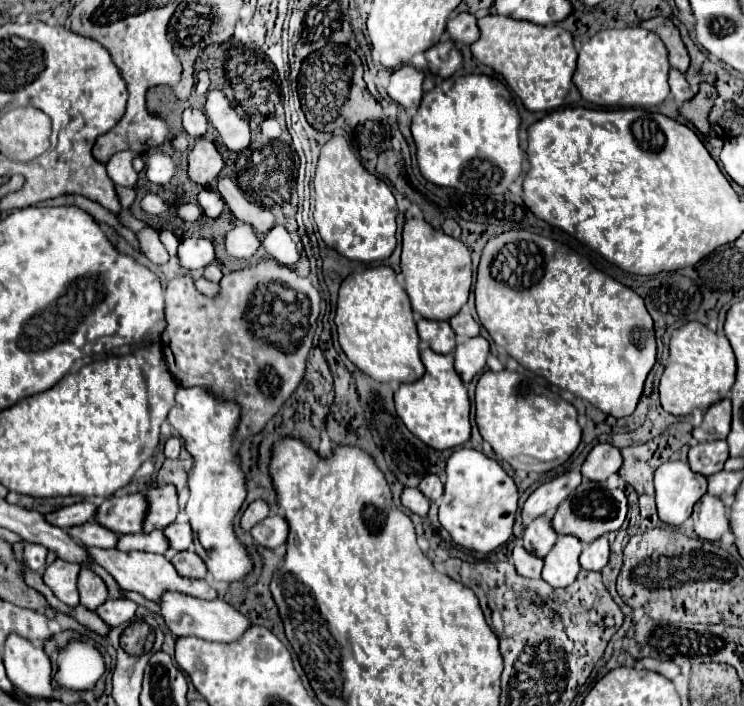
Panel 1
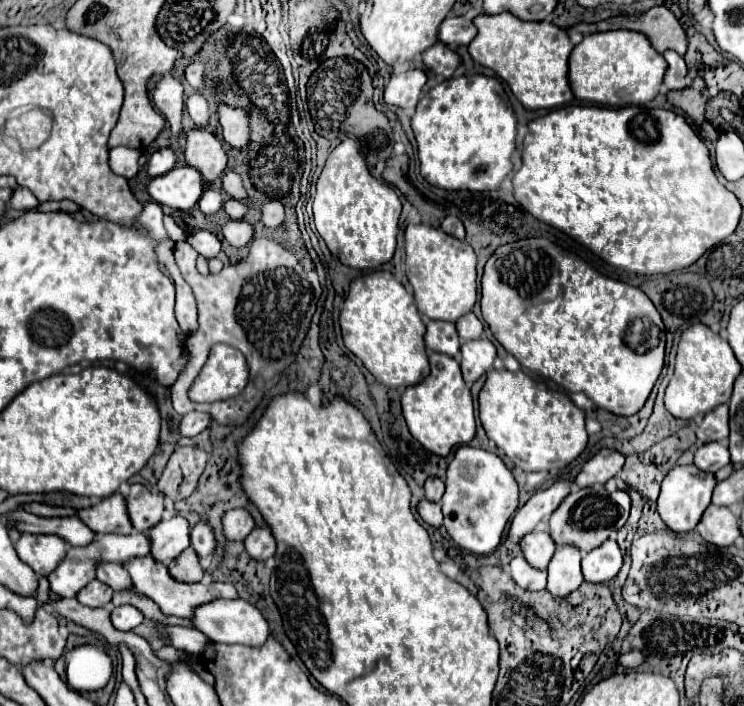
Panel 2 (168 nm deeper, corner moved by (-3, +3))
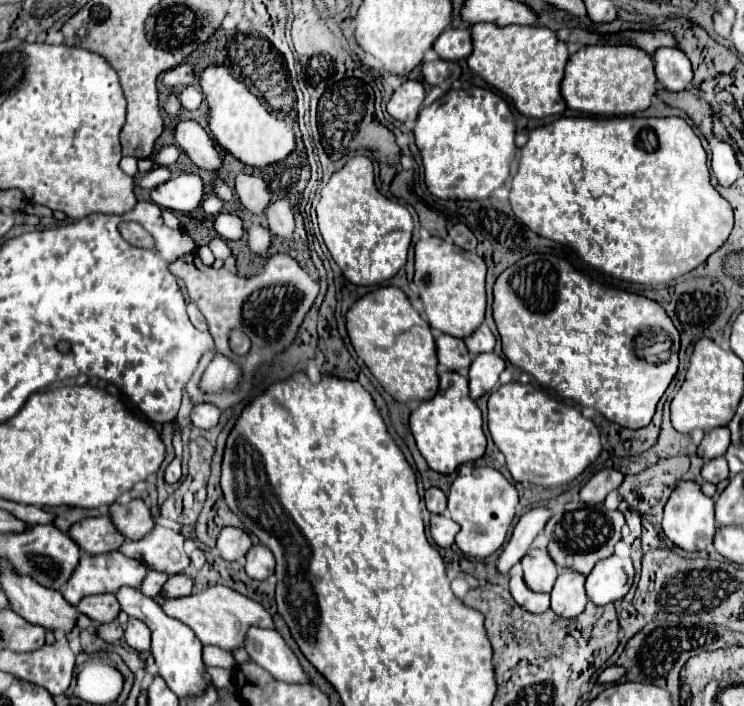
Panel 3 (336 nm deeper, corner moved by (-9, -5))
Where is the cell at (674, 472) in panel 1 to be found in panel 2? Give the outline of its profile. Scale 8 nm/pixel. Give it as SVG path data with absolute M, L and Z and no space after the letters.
M675 465L663 479L661 485L661 495L657 499L657 511L665 525L675 531L675 533L685 533L695 529L697 521L701 519L703 511L711 503L711 493L715 487L717 479L713 473L705 473L697 469L695 465Z

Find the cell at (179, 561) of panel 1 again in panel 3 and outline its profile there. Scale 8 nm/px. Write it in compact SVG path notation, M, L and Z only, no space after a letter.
M183 573L181 575L173 575L165 583L165 587L161 591L161 597L165 597L165 599L185 597L185 595L191 595L191 589L193 589L193 581L189 577L185 577Z

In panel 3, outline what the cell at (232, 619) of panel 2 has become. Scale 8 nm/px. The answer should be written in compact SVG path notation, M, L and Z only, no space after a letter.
M251 627L245 643L247 653L251 659L269 671L277 681L291 683L291 685L309 685L311 679L301 667L295 653L283 641L283 637L275 629L261 629Z

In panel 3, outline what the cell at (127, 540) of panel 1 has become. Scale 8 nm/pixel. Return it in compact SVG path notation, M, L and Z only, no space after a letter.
M111 551L105 555L81 555L79 569L71 575L71 581L67 583L67 589L63 591L63 597L71 603L77 605L83 597L87 595L101 595L101 593L117 593L123 585L127 587L139 587L147 575L147 567L139 561L129 561L129 557L123 557L119 551Z

